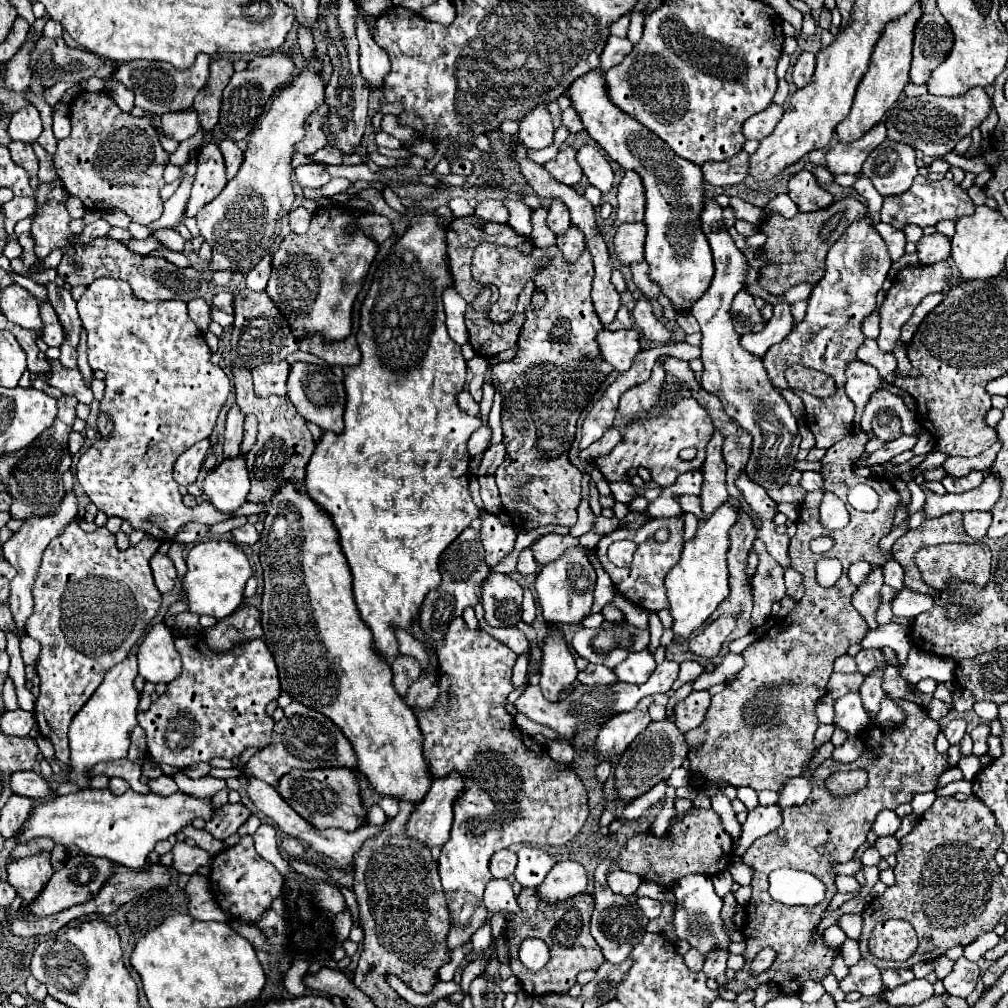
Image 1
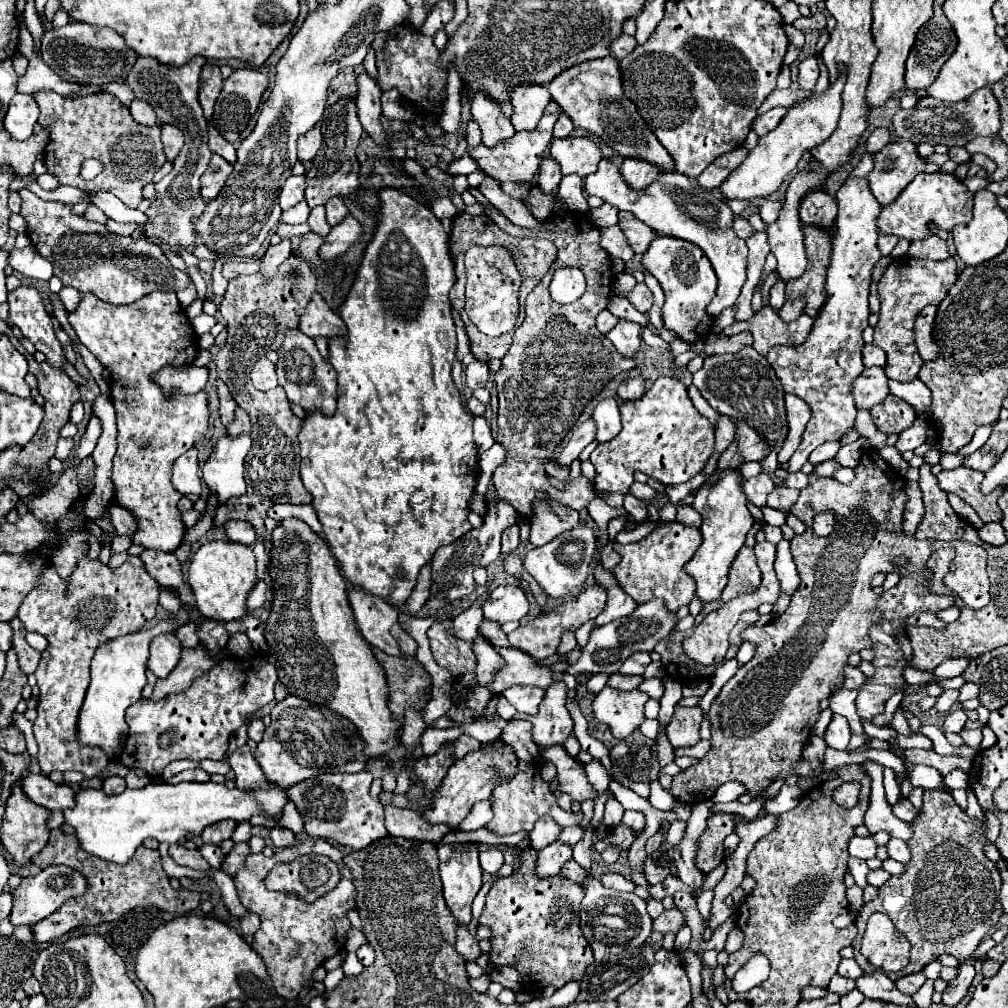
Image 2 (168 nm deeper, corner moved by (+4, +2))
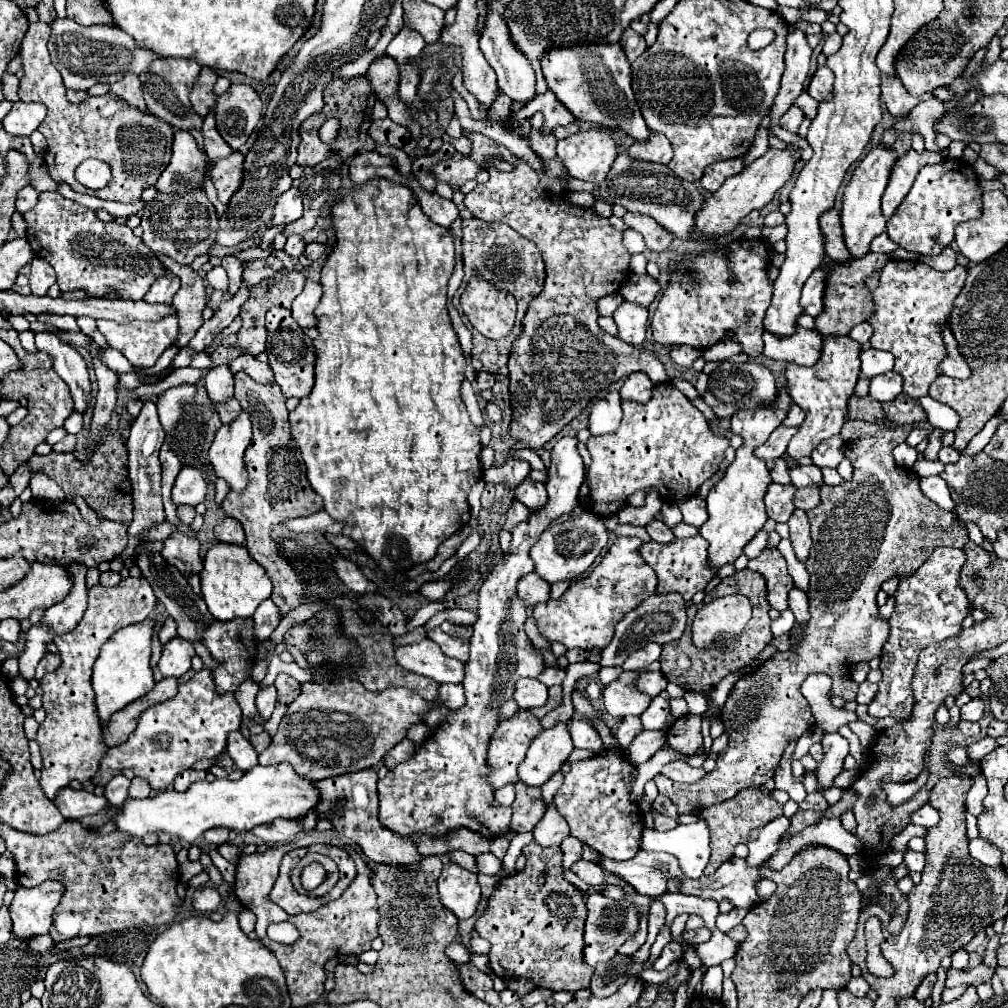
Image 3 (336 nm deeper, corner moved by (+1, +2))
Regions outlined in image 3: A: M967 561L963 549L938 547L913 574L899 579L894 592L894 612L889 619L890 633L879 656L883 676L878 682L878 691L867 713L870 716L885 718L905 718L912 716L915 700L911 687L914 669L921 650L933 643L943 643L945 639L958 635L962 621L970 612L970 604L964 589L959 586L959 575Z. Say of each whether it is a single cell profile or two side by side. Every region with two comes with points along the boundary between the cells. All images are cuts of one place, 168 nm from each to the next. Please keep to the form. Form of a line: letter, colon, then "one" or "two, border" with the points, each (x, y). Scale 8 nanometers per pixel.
A: one

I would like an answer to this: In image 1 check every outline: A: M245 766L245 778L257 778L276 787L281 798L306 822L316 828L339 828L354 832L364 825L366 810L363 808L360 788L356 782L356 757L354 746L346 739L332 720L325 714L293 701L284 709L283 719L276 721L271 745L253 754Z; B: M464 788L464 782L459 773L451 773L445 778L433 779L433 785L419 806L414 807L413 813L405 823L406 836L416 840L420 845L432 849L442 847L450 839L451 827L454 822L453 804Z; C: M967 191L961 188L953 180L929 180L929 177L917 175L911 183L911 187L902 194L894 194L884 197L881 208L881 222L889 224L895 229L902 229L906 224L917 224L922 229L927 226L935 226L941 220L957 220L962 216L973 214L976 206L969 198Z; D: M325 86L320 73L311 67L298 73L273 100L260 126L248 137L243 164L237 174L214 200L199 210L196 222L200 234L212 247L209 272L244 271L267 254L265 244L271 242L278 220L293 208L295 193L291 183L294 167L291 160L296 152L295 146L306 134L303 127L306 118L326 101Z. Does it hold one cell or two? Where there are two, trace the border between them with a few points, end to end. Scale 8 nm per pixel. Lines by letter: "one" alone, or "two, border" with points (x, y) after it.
A: two, border (354, 770), (341, 766), (313, 769), (294, 768), (288, 770), (277, 781), (277, 786)
B: one
C: one
D: one

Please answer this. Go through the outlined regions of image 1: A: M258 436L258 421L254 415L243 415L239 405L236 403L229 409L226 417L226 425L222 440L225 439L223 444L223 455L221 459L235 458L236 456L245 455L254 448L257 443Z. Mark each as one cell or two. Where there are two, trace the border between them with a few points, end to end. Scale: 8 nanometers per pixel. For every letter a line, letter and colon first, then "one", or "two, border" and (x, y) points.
A: two, border (246, 415), (243, 418), (243, 434), (239, 446), (242, 454)

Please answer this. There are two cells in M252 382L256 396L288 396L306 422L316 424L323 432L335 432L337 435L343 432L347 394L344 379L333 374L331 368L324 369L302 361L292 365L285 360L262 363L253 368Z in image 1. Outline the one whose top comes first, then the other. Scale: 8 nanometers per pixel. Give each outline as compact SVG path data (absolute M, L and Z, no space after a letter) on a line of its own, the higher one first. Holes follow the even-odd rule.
M285 360L257 365L252 370L254 393L260 398L287 396L287 379L291 364Z
M302 361L295 362L291 365L287 379L287 396L306 422L316 424L323 432L335 432L337 435L343 432L347 394L344 379L333 374L331 368L324 369Z

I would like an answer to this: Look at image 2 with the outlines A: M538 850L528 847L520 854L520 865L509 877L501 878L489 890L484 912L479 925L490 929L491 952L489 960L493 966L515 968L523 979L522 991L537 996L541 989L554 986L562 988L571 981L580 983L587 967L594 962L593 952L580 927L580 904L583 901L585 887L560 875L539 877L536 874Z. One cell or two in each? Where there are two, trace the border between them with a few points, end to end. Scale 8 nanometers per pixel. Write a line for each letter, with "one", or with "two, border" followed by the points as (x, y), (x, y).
A: one

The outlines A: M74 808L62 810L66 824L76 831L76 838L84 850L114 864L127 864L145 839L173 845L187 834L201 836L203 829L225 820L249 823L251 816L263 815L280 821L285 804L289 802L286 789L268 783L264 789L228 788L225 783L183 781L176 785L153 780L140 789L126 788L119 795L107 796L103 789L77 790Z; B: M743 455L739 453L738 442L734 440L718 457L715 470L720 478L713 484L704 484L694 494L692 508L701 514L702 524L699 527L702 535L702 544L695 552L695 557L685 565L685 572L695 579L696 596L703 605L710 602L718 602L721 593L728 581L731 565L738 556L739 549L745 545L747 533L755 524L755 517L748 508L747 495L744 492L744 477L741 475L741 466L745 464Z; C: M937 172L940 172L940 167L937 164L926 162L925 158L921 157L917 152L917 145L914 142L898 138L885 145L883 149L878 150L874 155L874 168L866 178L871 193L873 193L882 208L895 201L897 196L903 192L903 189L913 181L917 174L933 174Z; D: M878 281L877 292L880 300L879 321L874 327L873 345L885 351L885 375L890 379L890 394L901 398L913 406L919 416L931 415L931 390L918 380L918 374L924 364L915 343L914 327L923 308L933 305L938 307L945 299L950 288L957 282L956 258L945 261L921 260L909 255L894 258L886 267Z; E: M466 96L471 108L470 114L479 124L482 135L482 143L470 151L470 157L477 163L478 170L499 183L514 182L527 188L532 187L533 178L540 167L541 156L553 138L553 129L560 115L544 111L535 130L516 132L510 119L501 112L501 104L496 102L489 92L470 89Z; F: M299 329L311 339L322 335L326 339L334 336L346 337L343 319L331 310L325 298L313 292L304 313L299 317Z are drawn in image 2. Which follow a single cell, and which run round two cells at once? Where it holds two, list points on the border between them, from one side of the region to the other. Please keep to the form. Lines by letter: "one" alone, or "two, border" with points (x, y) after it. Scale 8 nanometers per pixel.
A: one
B: one
C: one
D: two, border (890, 379), (900, 382), (910, 382), (913, 379), (917, 379)
E: two, border (516, 132), (496, 144), (490, 146), (482, 144)
F: one

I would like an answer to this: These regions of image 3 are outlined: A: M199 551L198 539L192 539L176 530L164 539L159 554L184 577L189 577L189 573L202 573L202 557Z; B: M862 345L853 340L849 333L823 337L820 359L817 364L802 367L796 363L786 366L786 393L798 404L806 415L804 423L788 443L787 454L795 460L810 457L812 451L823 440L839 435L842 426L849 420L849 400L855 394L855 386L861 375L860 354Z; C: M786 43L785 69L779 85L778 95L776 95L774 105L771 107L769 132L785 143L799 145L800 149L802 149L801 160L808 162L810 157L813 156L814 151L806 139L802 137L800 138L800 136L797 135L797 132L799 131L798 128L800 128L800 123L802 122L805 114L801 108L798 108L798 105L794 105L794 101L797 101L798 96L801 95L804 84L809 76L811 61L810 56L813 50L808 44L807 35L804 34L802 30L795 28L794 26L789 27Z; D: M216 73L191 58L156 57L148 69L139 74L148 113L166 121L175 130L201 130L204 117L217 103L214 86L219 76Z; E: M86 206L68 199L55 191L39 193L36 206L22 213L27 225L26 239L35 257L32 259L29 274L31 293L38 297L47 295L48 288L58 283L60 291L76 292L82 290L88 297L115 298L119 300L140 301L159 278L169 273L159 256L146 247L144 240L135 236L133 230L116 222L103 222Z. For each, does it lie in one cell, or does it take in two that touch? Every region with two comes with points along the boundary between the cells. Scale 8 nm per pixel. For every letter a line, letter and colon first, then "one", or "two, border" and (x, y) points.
A: one
B: one
C: two, border (793, 105), (780, 117), (779, 124), (796, 134)
D: two, border (201, 67), (189, 91), (189, 100), (193, 109), (203, 117)
E: two, border (35, 257), (42, 257), (53, 268), (57, 281)

